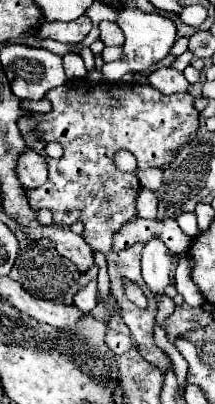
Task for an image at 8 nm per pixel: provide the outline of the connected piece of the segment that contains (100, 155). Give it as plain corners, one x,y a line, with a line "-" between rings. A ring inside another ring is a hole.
77,78
77,80
67,80
63,86
49,90
49,94
45,96
51,104
53,110
47,114
41,112
31,112
29,118
19,118
19,130
27,142
29,148
33,148
37,154
41,154
47,164
49,164
49,178
43,186
33,188
33,190
25,190
25,198
29,202
29,206
33,210
41,210
47,208
53,214
53,224
55,226
63,226
69,228
75,222
83,222
83,240
93,248
93,252
103,252
105,260
107,260
107,270
109,270
109,278
111,278
111,292
117,298
119,306
121,306
121,318
127,324
127,328
131,330
131,338
135,340
139,352
143,354
143,358
147,358
149,362
153,362
155,366
161,366
161,370
165,372
171,362
165,356
163,350
159,350
153,344
153,322
155,322
155,314
157,314
157,302
153,300
153,294
149,290
149,286
145,286
143,278
141,278
141,250
145,246
145,242
137,242
135,246
127,248
127,250
113,250
113,236
119,232
119,228
123,224
127,224
129,220
137,218
137,208
135,208
135,200
141,192
141,184
137,180
137,172
139,170
147,170
147,168
161,168
163,164
167,164
171,160
171,152
179,150
183,144
189,144
195,136
197,136
197,126
199,126
199,112
193,106
193,96
189,92
183,94
173,94
173,96
165,96
159,90
155,90
149,84
123,84
123,82
91,82
87,78
-
37,126
43,134
45,142
59,142
63,146
63,158
55,160
49,158
45,152
45,142
39,142
31,136
31,128
-
119,148
127,148
135,154
137,158
137,172
119,172
113,164
113,152
-
121,276
137,282
141,286
141,290
145,292
149,306
147,308
137,308
133,302
129,302
123,294
123,284
121,284

